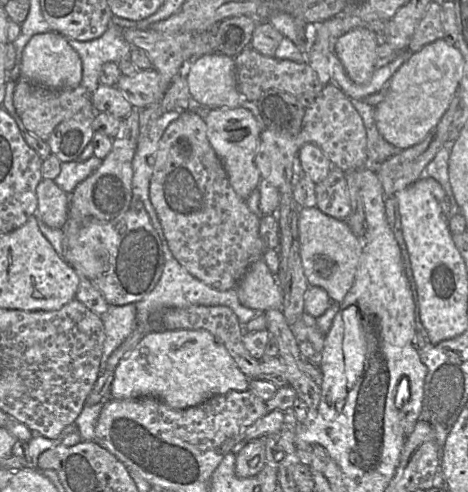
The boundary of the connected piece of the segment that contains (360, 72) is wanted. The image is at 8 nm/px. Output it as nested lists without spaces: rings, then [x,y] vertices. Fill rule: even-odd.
[[[355,28],[336,39],[334,53],[356,84],[367,84],[376,68],[376,52],[380,39],[366,28]]]

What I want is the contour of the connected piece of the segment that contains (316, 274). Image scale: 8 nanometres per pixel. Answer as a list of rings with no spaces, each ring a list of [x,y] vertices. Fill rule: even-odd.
[[[316,206],[299,209],[299,253],[309,286],[324,289],[336,303],[342,302],[353,285],[362,256],[363,239],[357,237],[347,222],[322,213]]]

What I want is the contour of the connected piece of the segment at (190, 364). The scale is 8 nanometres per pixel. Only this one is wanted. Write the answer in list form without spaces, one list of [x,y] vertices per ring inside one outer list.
[[[165,330],[145,334],[114,371],[111,399],[154,397],[173,409],[197,406],[230,391],[248,390],[249,381],[223,344],[207,330]]]

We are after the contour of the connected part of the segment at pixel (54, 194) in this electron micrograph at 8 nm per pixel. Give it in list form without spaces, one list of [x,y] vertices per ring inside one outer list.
[[[43,178],[36,188],[36,196],[36,217],[52,229],[62,229],[68,218],[69,195],[53,180]]]

